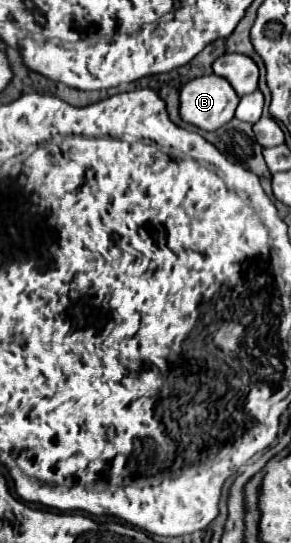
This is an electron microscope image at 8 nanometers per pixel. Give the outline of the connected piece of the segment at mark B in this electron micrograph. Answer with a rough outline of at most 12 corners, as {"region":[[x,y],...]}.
{"region":[[227,79],[183,85],[179,115],[203,131],[233,119],[239,97]]}

